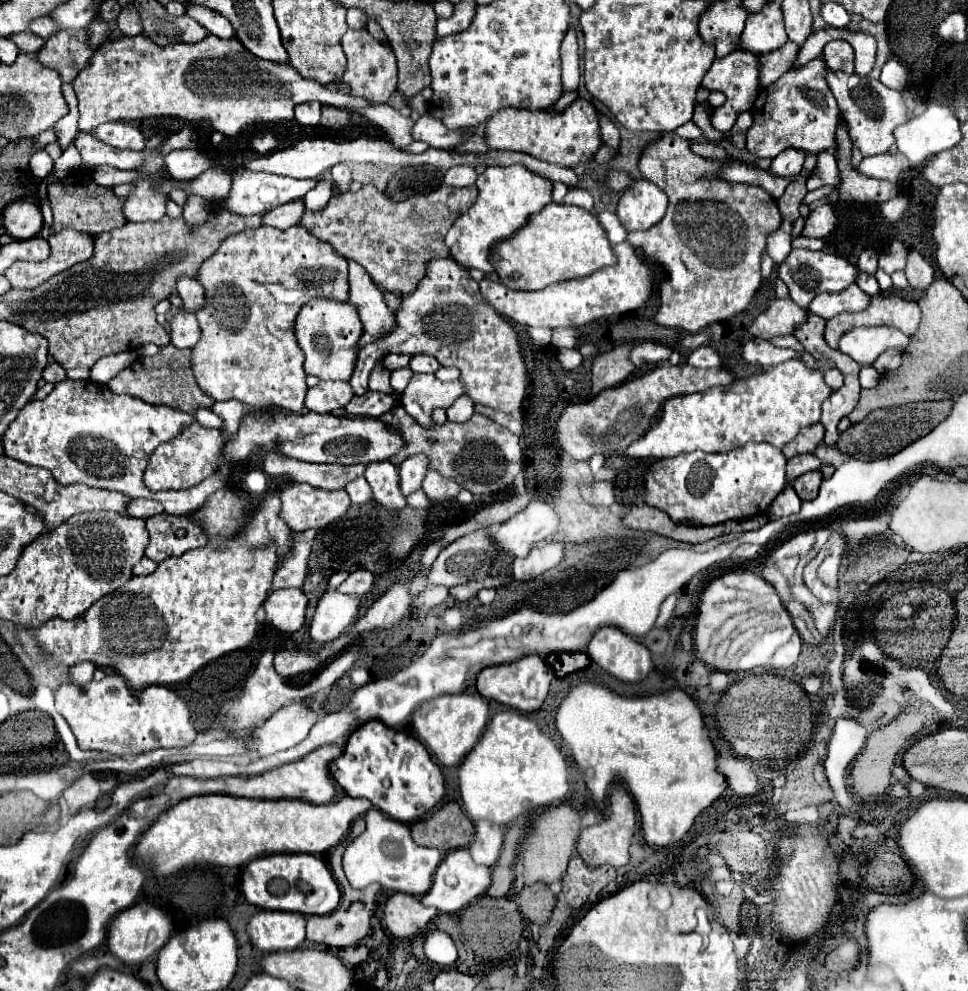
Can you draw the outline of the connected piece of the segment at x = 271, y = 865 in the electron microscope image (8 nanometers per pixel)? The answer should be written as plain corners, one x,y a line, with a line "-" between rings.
281,853
281,855
265,855
259,859
253,859
245,867
245,873
243,873
243,893
251,905
257,905
261,909
295,911
301,915
329,915
337,909
339,899
341,899
339,887
331,871
327,869
325,861
315,855
307,855
307,853

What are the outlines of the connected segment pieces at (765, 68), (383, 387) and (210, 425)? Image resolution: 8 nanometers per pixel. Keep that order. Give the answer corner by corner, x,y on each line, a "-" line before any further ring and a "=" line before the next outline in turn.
787,41
781,49
759,55
759,89
769,87
785,71
789,71
797,53
799,53
799,47
793,45
791,41
=
381,363
375,365
375,369
369,375
369,389
371,391
393,391
389,385
389,371
385,367
381,367
=
197,409
195,411
197,415
195,415
195,419
197,419
197,423
201,423
203,427
207,427
207,429
219,429
221,427
221,417
217,417
211,409

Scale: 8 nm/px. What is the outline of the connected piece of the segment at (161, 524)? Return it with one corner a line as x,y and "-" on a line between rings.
161,513
147,519
147,529
151,539
145,557
155,563
165,561
167,557
179,557
189,549
205,547
209,543
207,531
189,517

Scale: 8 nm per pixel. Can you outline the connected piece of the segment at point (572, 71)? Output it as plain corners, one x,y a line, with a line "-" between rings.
575,29
567,31
561,45
561,83
563,91
577,91
579,85
579,55

